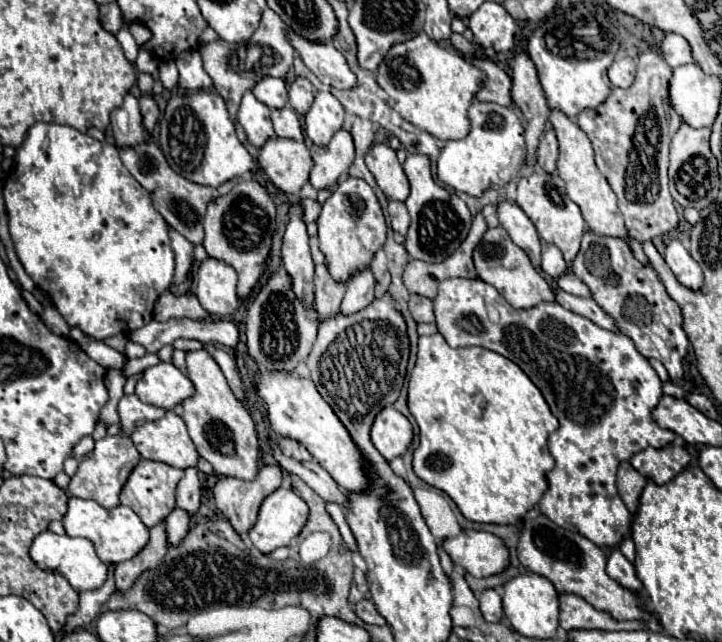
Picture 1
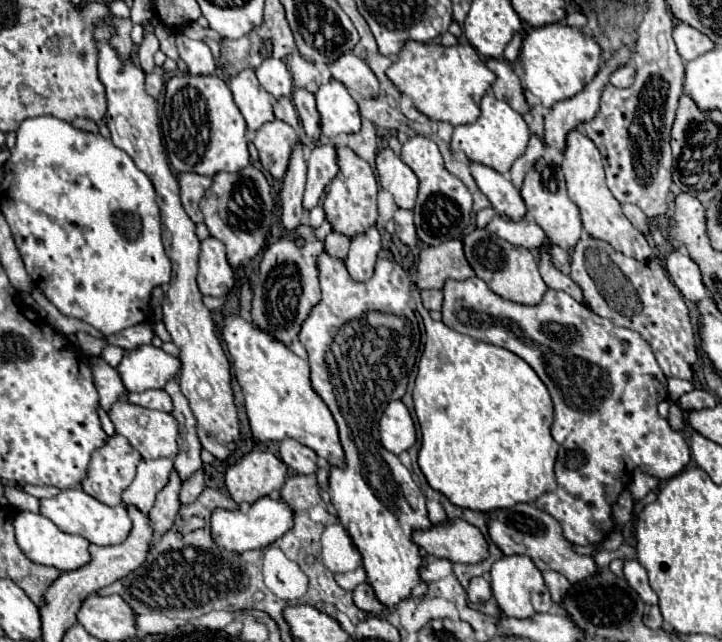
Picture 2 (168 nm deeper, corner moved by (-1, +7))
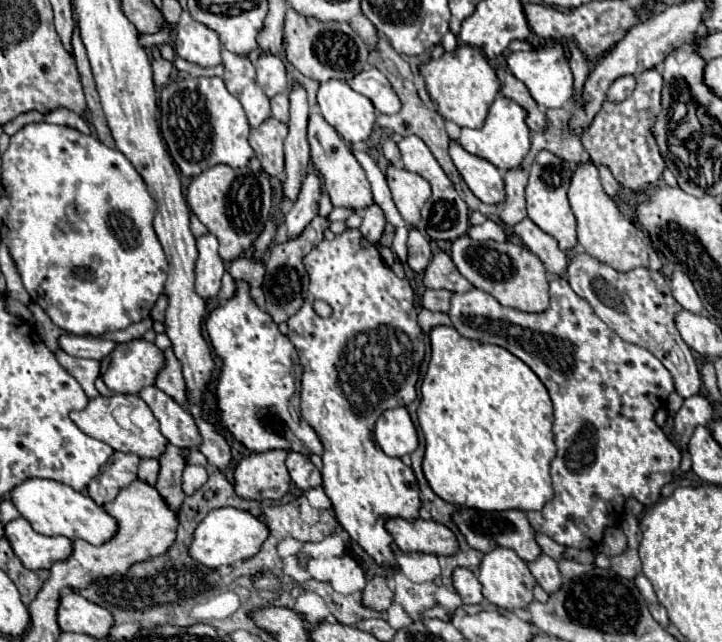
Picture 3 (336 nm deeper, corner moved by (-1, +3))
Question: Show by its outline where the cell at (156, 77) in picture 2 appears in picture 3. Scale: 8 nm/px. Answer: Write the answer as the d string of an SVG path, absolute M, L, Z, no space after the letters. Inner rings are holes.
M163 57L153 61L153 79L155 79L155 85L157 87L163 87L163 85L169 83L171 69L173 69L173 63L171 61L165 61Z

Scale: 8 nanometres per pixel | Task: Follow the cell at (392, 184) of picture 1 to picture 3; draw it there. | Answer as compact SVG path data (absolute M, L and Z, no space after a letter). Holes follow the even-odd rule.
M389 165L387 183L403 221L411 227L417 227L423 203L431 197L431 185L427 183L427 179L407 169Z

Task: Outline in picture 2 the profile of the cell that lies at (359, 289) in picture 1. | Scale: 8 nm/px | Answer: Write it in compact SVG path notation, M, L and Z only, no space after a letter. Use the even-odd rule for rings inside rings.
M371 227L367 233L357 235L351 241L349 257L345 261L349 275L359 283L363 283L363 279L371 279L371 271L375 271L379 251L381 251L381 237L377 227Z

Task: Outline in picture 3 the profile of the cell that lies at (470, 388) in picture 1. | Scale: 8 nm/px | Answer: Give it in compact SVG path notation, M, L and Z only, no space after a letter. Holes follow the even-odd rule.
M435 327L431 331L431 363L427 369L427 375L421 383L421 405L417 409L417 419L425 435L425 459L423 459L423 473L431 485L431 489L449 503L465 505L481 511L505 511L505 509L519 509L519 511L539 511L547 501L553 499L553 487L549 477L549 463L555 455L555 443L553 443L553 407L549 393L541 379L513 353L509 353L505 347L491 345L491 343L479 343L475 339L467 339L455 331L455 327Z

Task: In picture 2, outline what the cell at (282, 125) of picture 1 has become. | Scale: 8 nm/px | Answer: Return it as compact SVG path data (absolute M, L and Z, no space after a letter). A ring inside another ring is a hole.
M279 97L279 99L275 99L275 103L273 103L273 113L275 113L277 119L289 123L293 129L297 129L297 131L301 129L297 109L295 109L295 105L293 105L293 101L291 101L289 97Z

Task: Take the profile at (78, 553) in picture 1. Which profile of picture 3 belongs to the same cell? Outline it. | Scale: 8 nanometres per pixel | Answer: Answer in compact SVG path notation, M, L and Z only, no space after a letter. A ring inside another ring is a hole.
M23 517L5 525L5 537L21 563L33 571L51 569L55 561L67 559L71 553L71 539L41 535Z

